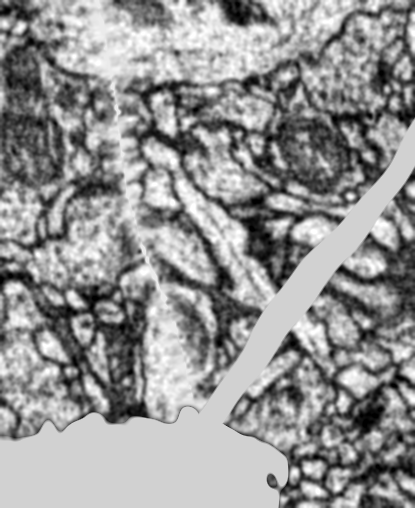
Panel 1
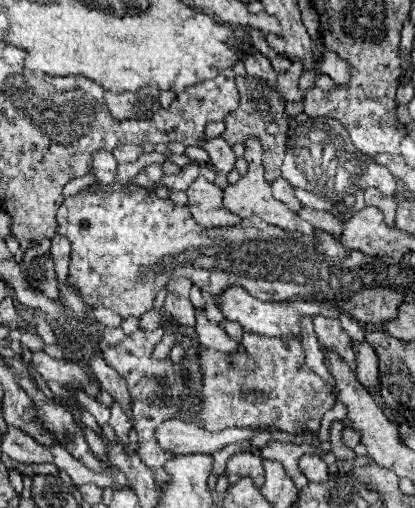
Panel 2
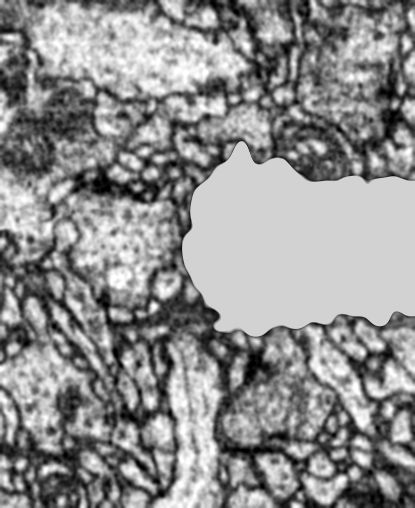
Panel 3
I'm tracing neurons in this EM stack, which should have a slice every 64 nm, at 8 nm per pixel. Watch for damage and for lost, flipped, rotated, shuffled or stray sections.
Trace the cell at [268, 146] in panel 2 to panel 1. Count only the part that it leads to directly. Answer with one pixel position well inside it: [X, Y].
[250, 112]

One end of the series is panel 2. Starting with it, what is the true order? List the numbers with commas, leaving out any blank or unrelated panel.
2, 3, 1

